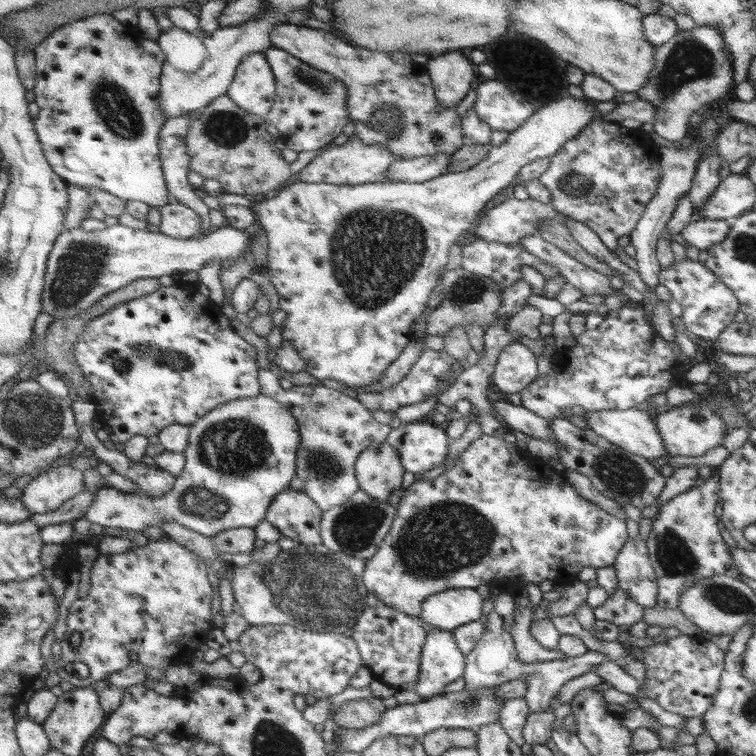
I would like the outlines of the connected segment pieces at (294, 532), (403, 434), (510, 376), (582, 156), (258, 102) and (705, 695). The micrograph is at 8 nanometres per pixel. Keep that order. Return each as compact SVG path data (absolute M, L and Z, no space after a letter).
M287 490L275 498L275 506L267 512L267 522L275 524L283 538L297 540L301 546L319 546L323 542L323 508L311 496Z
M413 422L395 424L387 444L395 446L399 456L403 456L403 468L407 468L407 472L425 474L443 466L453 442L445 426Z
M513 342L501 352L493 378L495 386L511 396L525 390L537 374L537 358L521 342Z
M591 122L577 136L567 140L557 154L551 156L547 170L537 178L551 192L551 206L561 214L583 222L601 242L615 252L617 238L629 236L639 222L647 202L657 192L661 180L659 154L653 140L641 130L629 130L615 122Z
M265 52L249 54L237 70L229 96L247 112L257 116L269 116L277 100L275 68Z
M677 636L663 644L645 646L639 662L645 664L645 692L661 710L679 714L683 718L697 718L707 712L713 696L719 690L719 678L725 668L725 654L703 636Z

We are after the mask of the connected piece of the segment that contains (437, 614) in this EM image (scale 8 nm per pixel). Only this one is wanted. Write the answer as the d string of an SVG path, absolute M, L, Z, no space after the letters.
M451 588L445 594L433 594L421 606L421 618L437 630L459 630L467 622L483 618L485 600L477 590Z

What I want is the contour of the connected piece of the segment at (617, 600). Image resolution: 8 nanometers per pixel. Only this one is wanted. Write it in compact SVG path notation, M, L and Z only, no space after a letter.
M617 586L613 590L613 594L601 606L593 608L593 614L597 620L611 622L623 630L627 630L629 626L639 622L641 612L643 612L643 606L639 606L621 586Z

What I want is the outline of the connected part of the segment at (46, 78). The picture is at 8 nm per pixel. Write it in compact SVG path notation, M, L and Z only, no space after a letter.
M111 14L79 20L57 28L45 42L35 46L37 54L37 86L35 102L41 108L37 122L47 160L55 172L69 184L107 190L121 200L139 200L151 208L173 204L167 174L161 160L161 130L167 122L159 106L159 78L167 56L159 42L147 40L139 30L121 24Z

